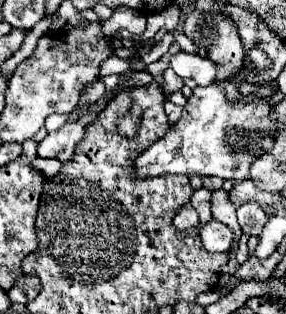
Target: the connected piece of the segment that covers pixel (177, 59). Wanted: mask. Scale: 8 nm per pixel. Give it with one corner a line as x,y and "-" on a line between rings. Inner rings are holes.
176,53
170,61
170,67
180,77
190,77
196,81
196,85
210,85
216,81
218,65
210,59
204,59
200,55
188,55
188,53

